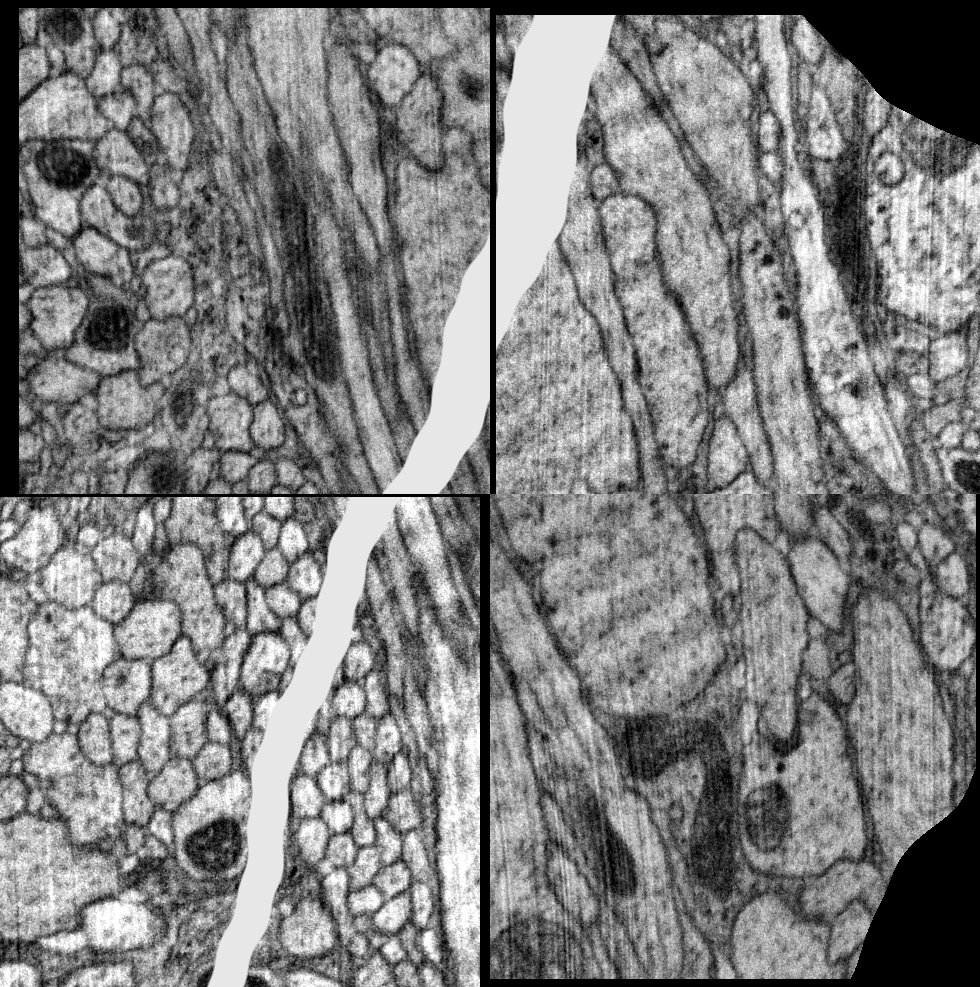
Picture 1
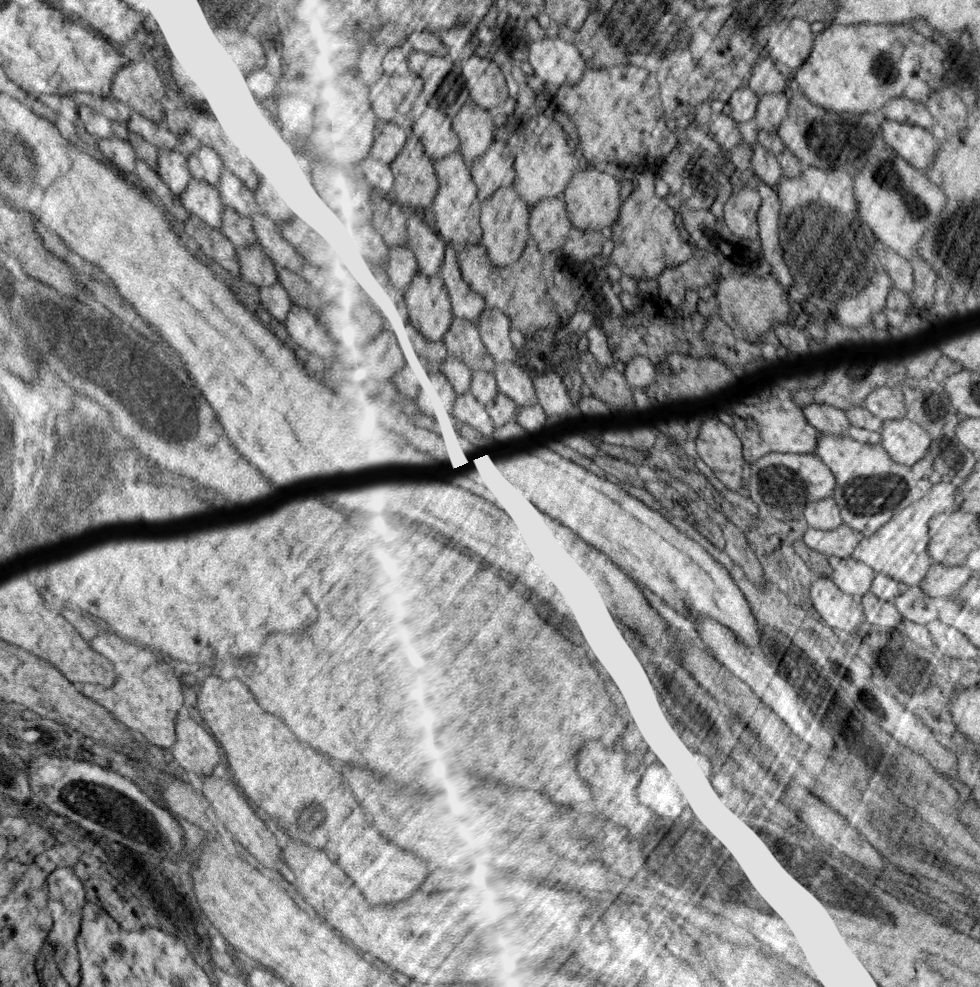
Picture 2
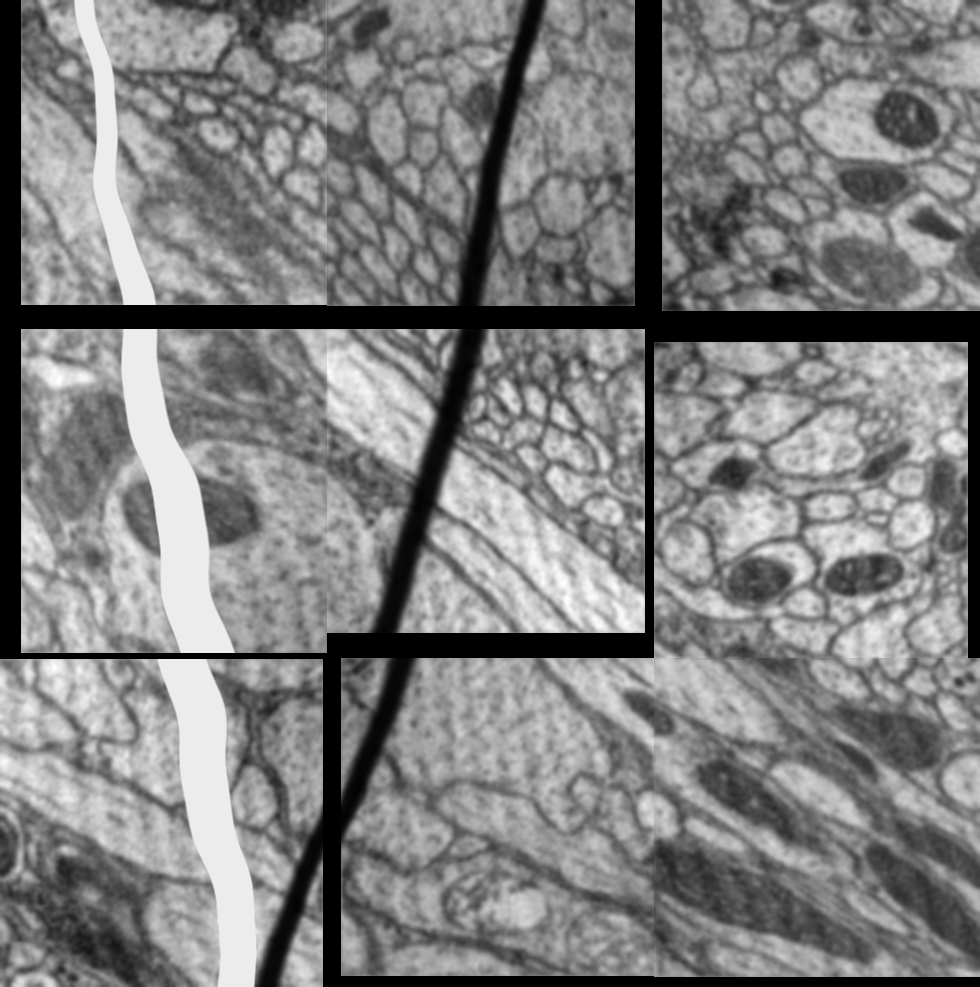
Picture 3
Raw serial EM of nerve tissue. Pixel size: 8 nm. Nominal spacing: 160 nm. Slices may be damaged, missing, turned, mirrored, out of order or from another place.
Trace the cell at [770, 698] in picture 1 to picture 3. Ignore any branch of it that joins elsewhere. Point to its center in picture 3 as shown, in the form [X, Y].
[76, 683]

